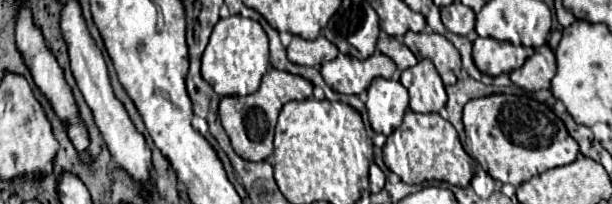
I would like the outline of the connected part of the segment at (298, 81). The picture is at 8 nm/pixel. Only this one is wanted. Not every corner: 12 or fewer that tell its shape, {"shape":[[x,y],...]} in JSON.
{"shape":[[279,69],[259,91],[223,97],[219,119],[247,161],[273,155],[277,113],[313,83]]}

